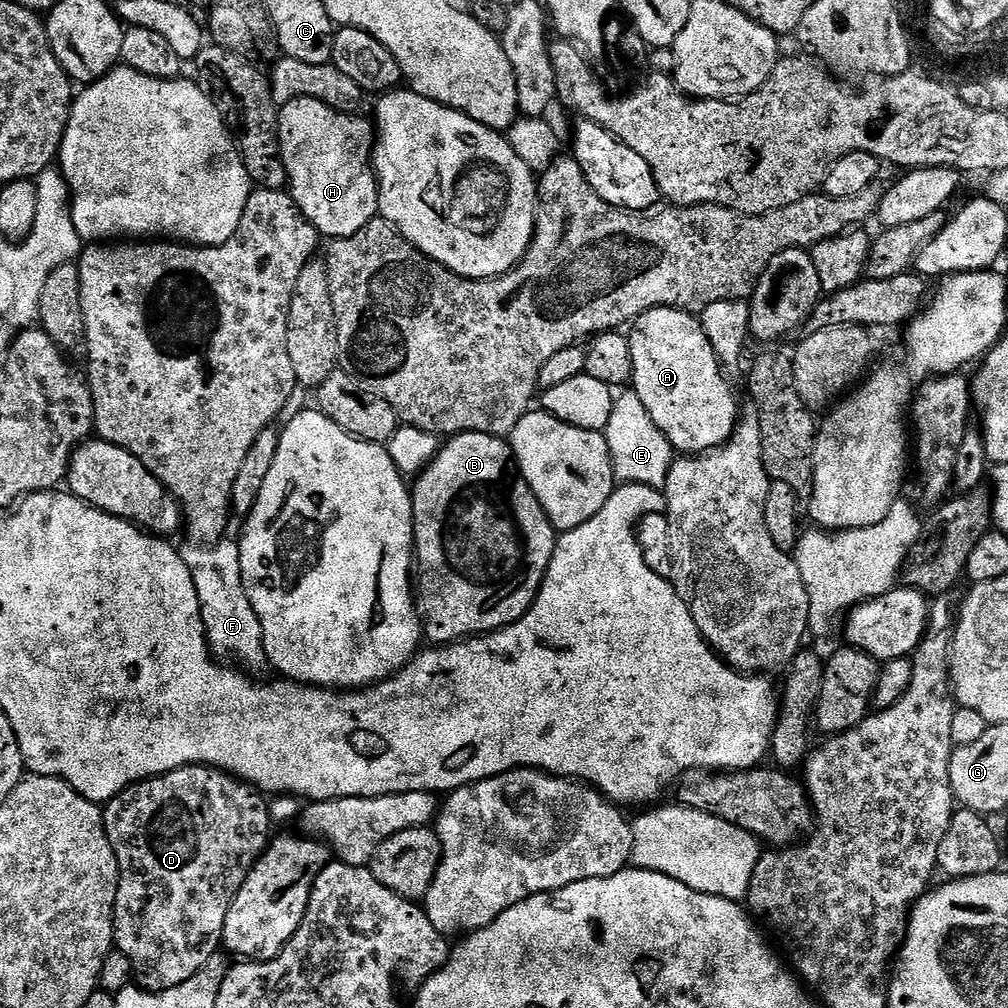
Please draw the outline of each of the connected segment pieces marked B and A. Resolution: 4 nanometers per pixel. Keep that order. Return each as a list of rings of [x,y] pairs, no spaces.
[[[459,432],[451,437],[437,452],[435,459],[419,473],[417,484],[412,488],[412,505],[416,514],[416,546],[418,555],[418,600],[422,605],[422,616],[426,621],[425,635],[433,645],[443,646],[454,644],[465,638],[475,638],[486,632],[497,632],[500,628],[518,622],[529,612],[544,585],[550,562],[556,553],[558,529],[548,516],[548,511],[534,494],[523,472],[520,471],[512,451],[512,445],[507,439],[491,436],[485,432]]]
[[[678,307],[651,308],[640,315],[634,328],[640,331],[639,351],[632,357],[634,390],[642,398],[648,413],[656,419],[656,425],[668,433],[673,449],[680,454],[703,454],[727,443],[736,431],[742,411],[736,405],[736,396],[724,377],[722,361],[716,355],[703,323],[693,313],[683,312]]]

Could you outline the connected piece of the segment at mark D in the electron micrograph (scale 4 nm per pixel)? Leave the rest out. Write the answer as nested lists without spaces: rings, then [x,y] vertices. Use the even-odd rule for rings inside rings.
[[[194,764],[168,772],[165,776],[154,776],[150,780],[141,780],[140,783],[133,784],[107,805],[106,816],[110,821],[108,834],[112,838],[112,845],[116,848],[116,856],[120,859],[120,886],[116,899],[115,947],[130,958],[134,965],[135,975],[139,979],[141,976],[145,980],[143,983],[149,989],[163,990],[182,986],[182,982],[194,978],[194,974],[203,970],[210,962],[210,958],[221,951],[226,916],[230,914],[234,898],[238,894],[238,890],[242,890],[242,882],[246,882],[250,870],[260,860],[260,856],[268,847],[270,837],[273,835],[274,821],[269,801],[266,799],[265,793],[258,788],[253,788],[248,781],[240,779],[239,776],[231,776],[229,772],[224,772],[221,768],[209,768],[202,764]]]

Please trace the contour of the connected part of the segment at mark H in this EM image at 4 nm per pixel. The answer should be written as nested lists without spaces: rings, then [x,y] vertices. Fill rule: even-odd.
[[[294,98],[288,104],[283,105],[278,112],[278,148],[282,153],[284,167],[288,170],[290,177],[290,192],[301,212],[308,217],[308,221],[316,227],[317,232],[324,238],[335,238],[341,240],[347,236],[358,234],[358,230],[365,228],[371,220],[377,219],[380,212],[380,185],[377,173],[374,171],[374,149],[378,143],[378,132],[371,119],[363,120],[365,117],[360,114],[349,114],[339,112],[328,104],[323,104],[318,98]]]

